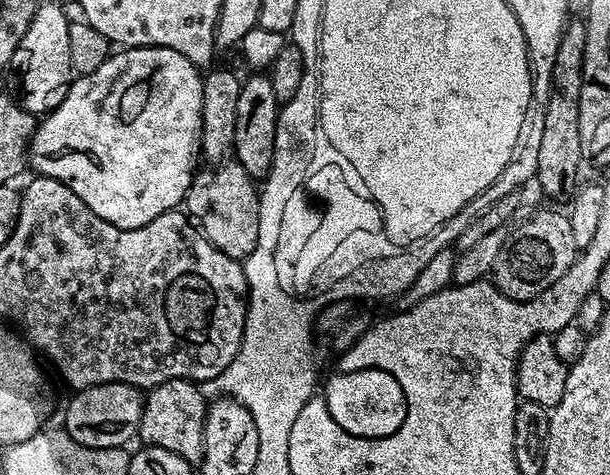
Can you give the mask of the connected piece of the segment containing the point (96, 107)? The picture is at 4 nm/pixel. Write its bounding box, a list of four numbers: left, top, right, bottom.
[29,48,204,228]

